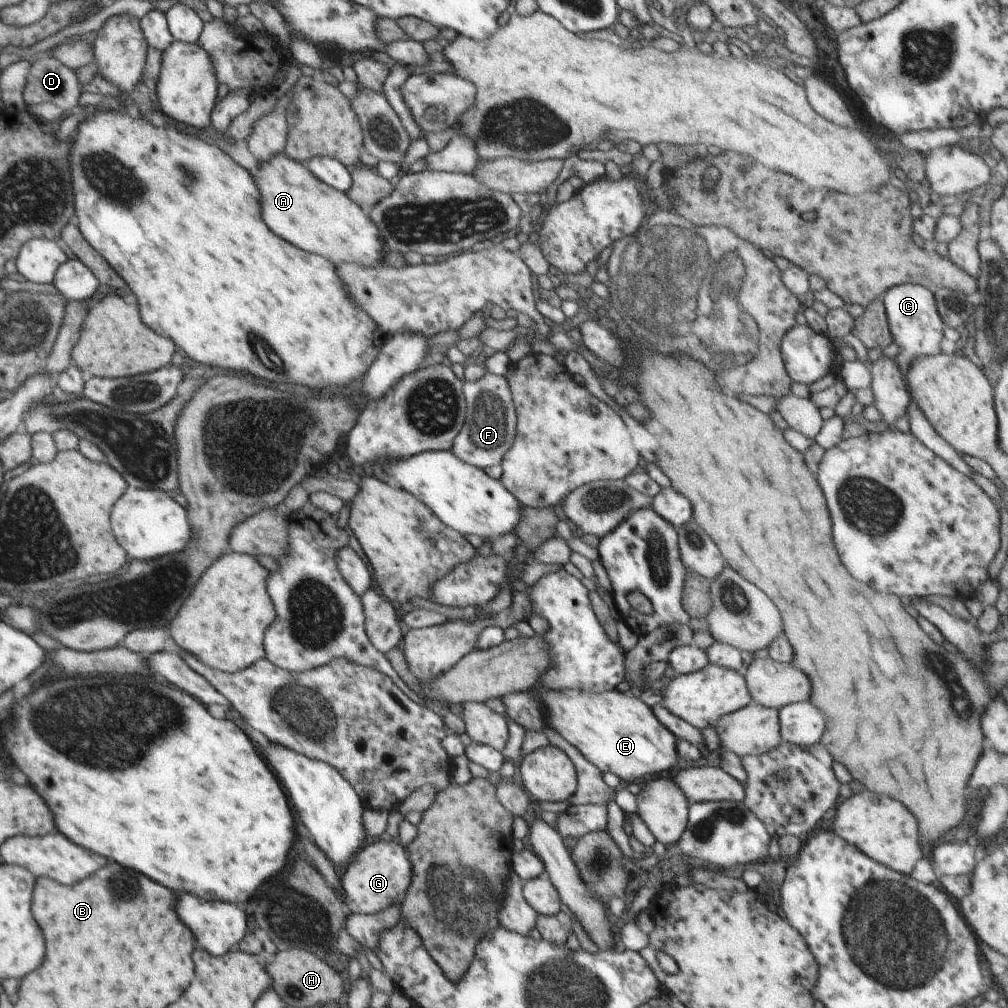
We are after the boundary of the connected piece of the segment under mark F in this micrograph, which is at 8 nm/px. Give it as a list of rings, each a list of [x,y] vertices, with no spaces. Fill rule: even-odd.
[[[486,372],[474,382],[464,380],[463,393],[467,402],[466,422],[454,439],[451,451],[460,460],[482,470],[500,467],[507,450],[513,445],[517,429],[517,414],[509,380]]]

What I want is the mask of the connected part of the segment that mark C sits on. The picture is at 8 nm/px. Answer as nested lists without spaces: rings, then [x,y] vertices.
[[[906,283],[889,288],[883,297],[883,306],[886,309],[887,324],[890,325],[891,336],[899,346],[896,359],[903,372],[903,377],[909,369],[910,363],[918,357],[935,355],[941,352],[945,324],[940,318],[935,301],[935,293],[922,285]]]

